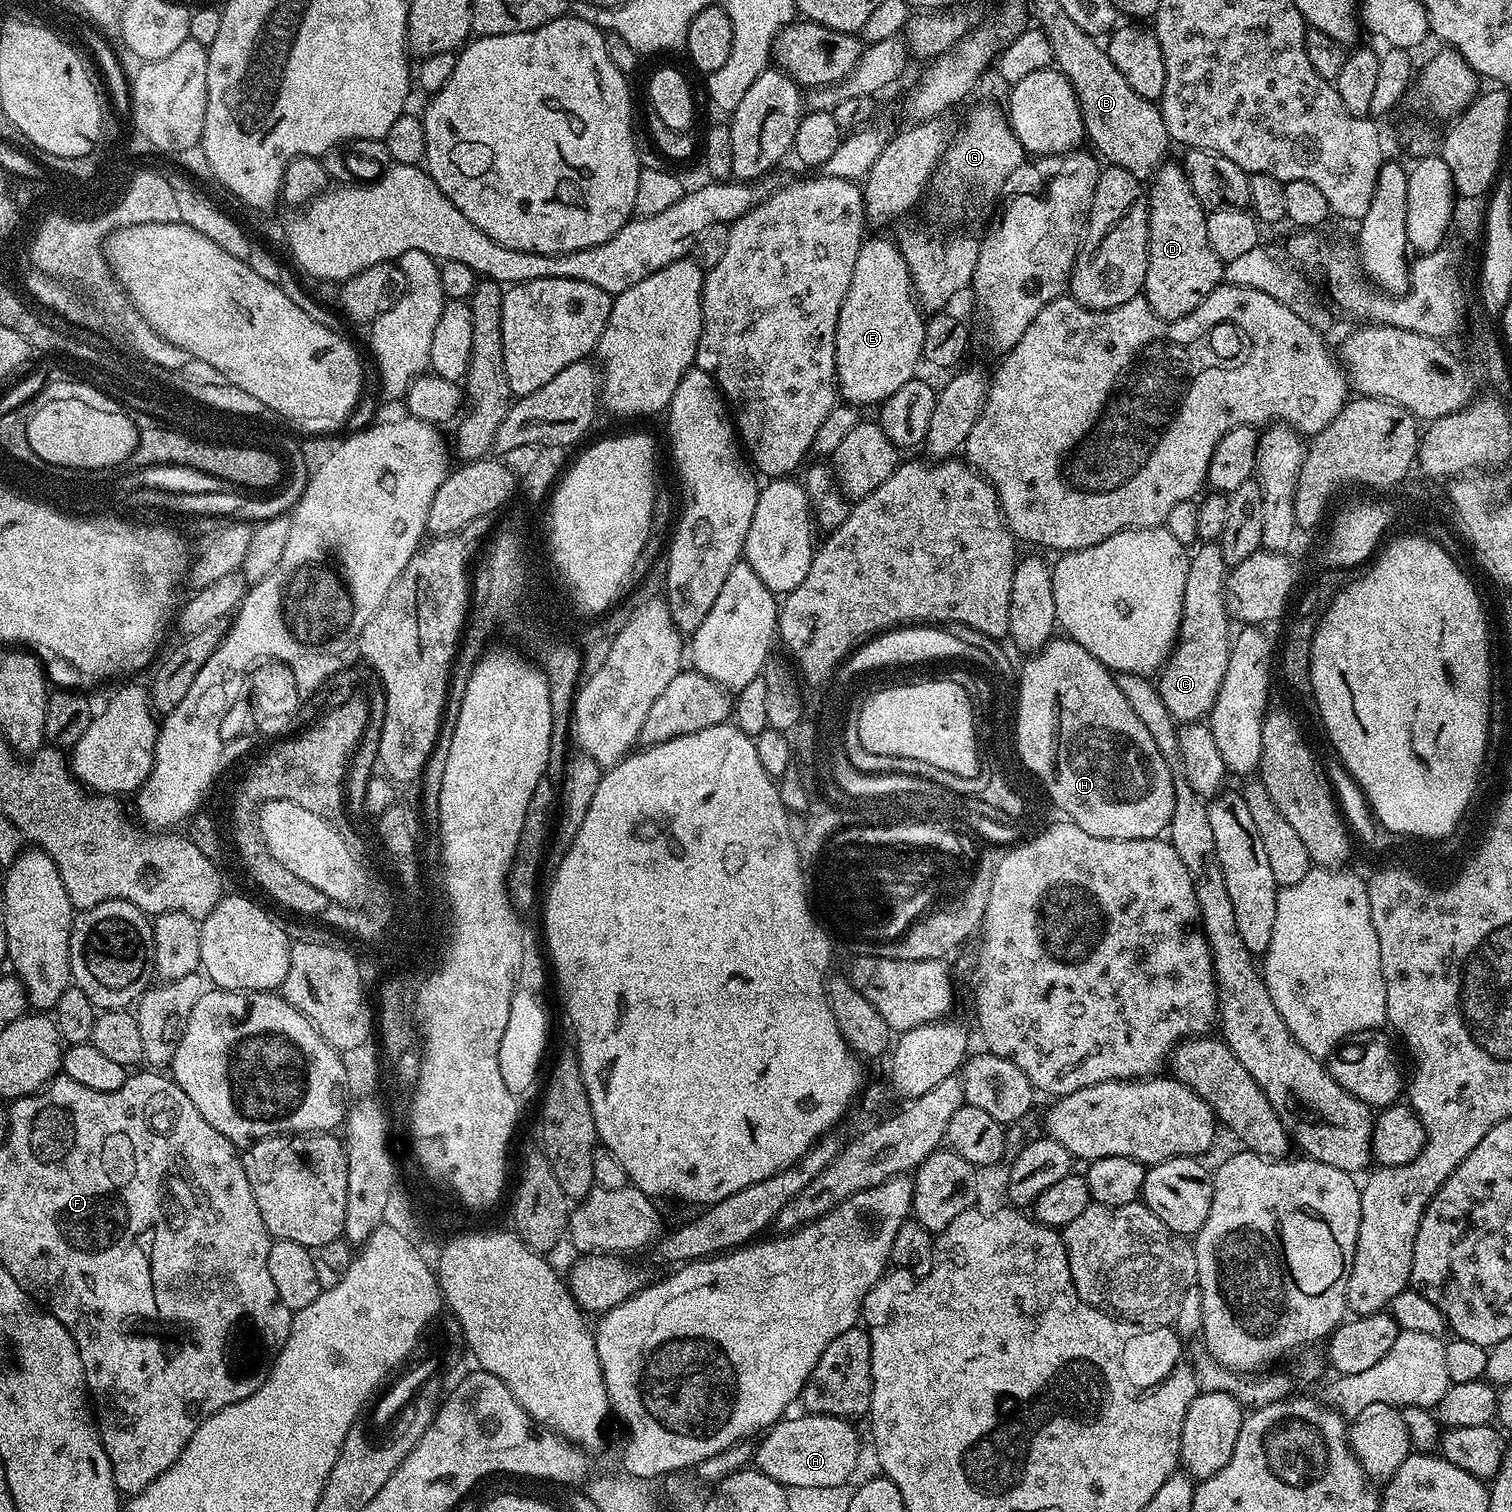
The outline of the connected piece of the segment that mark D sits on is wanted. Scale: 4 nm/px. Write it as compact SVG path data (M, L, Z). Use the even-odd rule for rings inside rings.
M1183 163L1161 164L1151 177L1147 194L1148 265L1142 295L1158 318L1177 320L1194 311L1222 283L1225 261L1210 250L1206 238L1206 209L1194 198Z

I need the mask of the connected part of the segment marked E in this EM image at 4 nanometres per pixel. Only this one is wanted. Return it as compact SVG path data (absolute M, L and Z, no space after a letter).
M865 239L858 250L858 262L854 262L854 278L850 278L850 290L842 302L836 327L836 386L841 401L865 406L879 405L894 390L906 386L917 375L916 367L922 364L924 355L924 321L922 309L916 303L908 263L899 247L891 239Z

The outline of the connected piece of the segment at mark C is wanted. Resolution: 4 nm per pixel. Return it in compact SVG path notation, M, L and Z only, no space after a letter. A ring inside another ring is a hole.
M1204 542L1197 552L1191 553L1186 570L1186 594L1182 594L1182 618L1180 632L1176 636L1176 644L1163 668L1158 673L1158 691L1162 702L1166 702L1166 710L1177 722L1200 722L1212 711L1218 690L1222 686L1222 678L1226 674L1226 666L1230 662L1230 650L1234 639L1233 629L1228 629L1230 617L1224 601L1224 582L1226 565L1219 543Z

